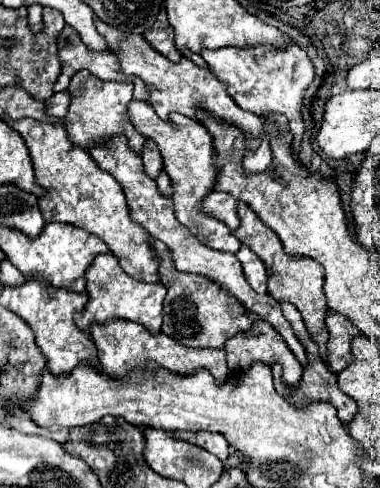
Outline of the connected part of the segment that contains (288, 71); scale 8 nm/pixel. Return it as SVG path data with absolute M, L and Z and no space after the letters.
M288 43L284 51L264 51L264 47L220 47L212 51L202 51L202 59L208 63L210 71L222 79L228 95L240 103L244 111L266 115L266 111L282 113L288 119L288 127L292 133L292 149L294 155L300 149L304 123L300 115L300 105L304 99L304 91L314 81L314 67L308 55L294 43Z

